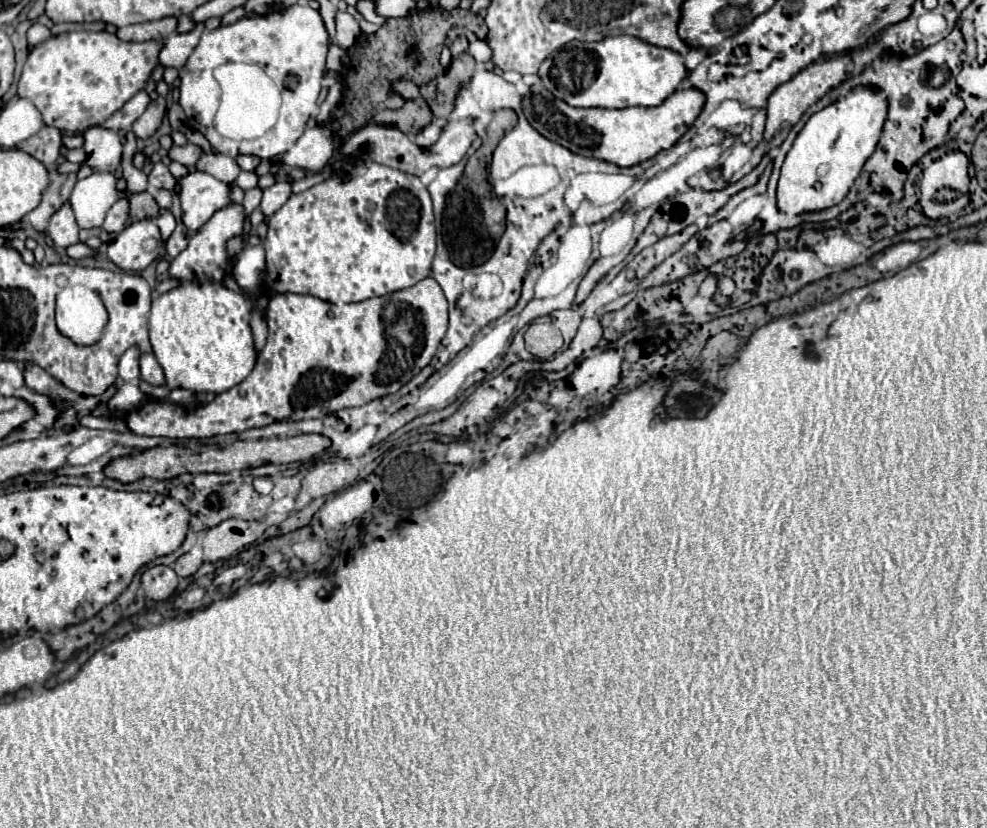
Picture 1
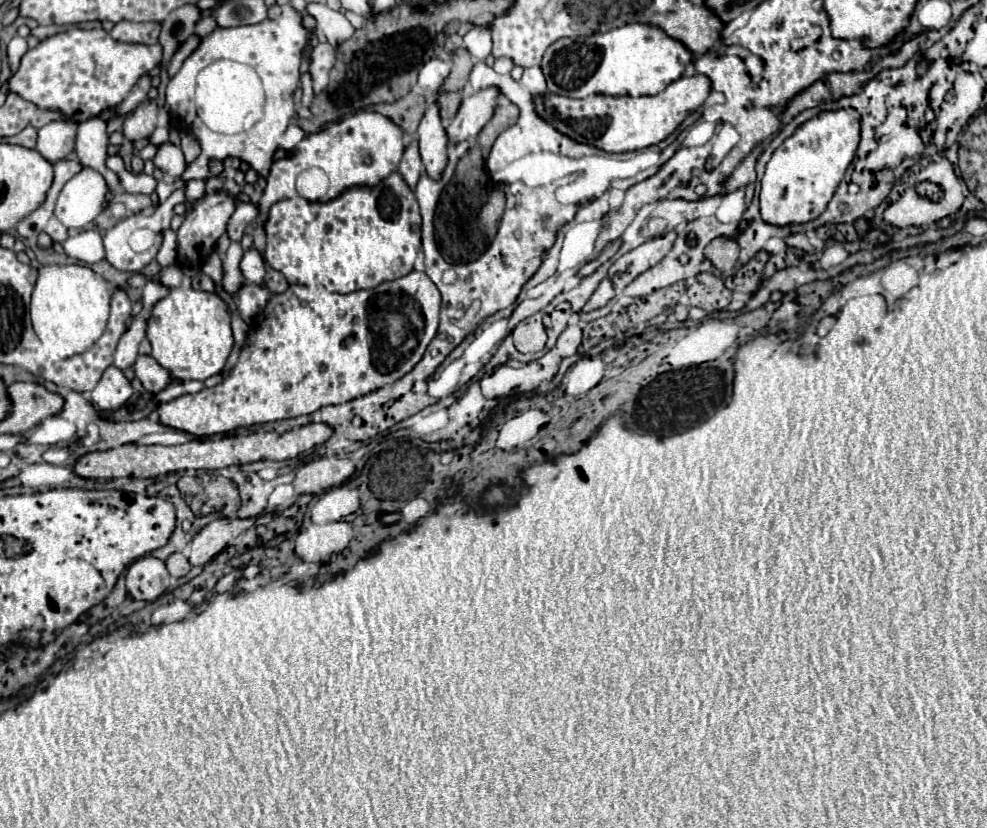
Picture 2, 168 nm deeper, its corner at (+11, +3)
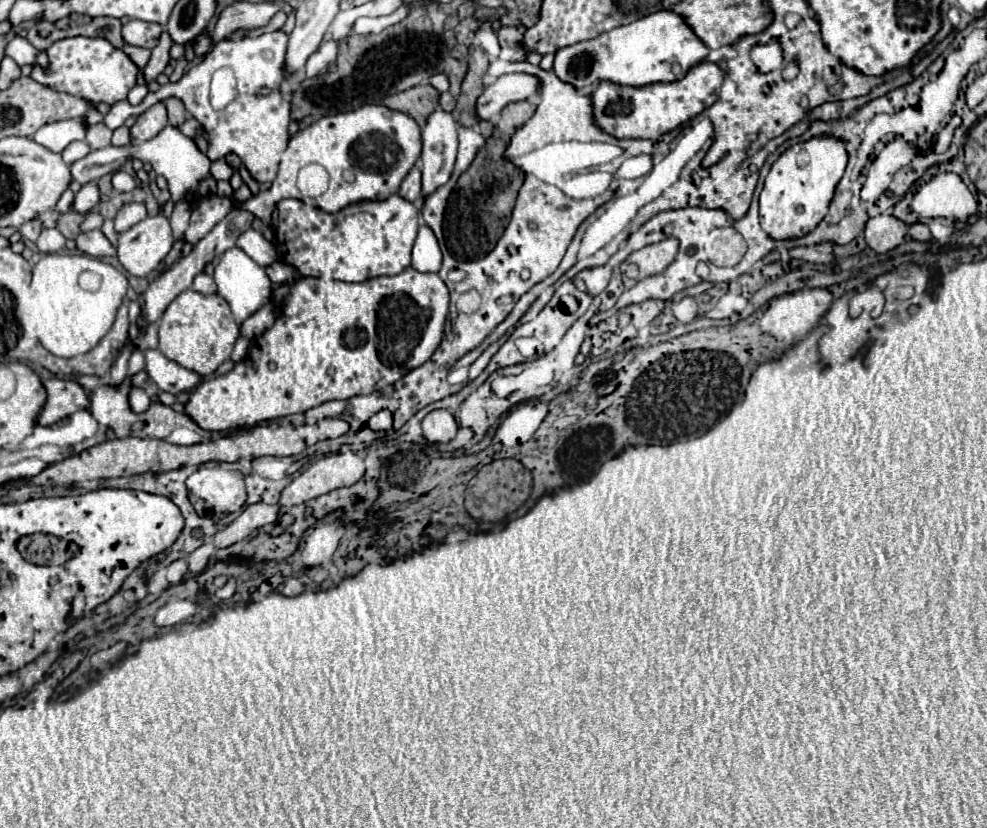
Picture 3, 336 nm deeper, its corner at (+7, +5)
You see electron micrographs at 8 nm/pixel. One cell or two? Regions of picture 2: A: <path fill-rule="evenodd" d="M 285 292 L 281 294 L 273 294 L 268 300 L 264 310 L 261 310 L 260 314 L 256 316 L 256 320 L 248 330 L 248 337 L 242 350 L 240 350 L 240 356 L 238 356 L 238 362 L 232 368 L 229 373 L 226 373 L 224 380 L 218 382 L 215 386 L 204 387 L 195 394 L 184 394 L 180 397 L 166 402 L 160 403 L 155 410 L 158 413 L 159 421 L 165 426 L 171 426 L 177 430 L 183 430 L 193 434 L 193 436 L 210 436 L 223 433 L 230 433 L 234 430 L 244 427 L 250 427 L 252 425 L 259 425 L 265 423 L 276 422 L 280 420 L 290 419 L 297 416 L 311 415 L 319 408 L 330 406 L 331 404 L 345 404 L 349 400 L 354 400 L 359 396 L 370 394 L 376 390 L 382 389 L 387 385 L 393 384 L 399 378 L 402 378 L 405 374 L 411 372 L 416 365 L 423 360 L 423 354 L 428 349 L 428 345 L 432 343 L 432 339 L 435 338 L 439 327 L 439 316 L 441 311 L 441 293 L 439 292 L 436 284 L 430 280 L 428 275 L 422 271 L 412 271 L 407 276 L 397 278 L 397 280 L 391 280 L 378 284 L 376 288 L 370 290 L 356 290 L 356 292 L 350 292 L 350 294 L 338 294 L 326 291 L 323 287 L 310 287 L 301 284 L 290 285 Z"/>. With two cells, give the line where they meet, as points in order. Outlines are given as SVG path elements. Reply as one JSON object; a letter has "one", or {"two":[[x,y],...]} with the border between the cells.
{"A":"one"}

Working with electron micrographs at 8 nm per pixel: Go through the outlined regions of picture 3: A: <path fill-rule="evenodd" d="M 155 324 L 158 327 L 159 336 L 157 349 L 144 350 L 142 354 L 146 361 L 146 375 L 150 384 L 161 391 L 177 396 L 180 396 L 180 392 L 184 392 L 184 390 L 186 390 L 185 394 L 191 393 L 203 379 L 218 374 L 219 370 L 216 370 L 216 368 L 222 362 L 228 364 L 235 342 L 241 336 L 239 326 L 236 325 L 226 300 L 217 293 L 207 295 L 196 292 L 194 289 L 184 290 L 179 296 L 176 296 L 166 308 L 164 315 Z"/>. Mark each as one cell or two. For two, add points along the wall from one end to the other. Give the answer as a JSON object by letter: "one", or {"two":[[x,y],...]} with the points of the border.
{"A":{"two":[[156,349],[183,367],[191,369],[202,379]]}}

